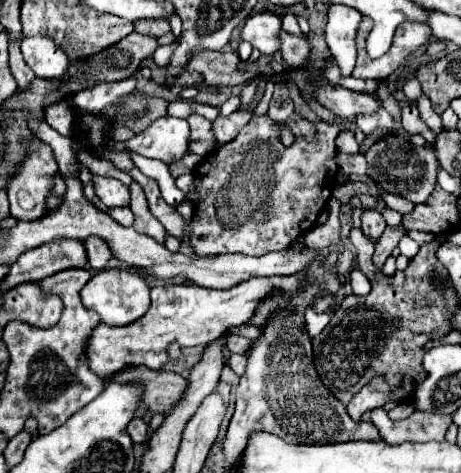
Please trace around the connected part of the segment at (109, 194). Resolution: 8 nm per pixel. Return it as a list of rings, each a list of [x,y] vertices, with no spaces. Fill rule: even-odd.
[[[93,175],[95,193],[107,207],[129,207],[129,189],[117,179],[103,179]]]

